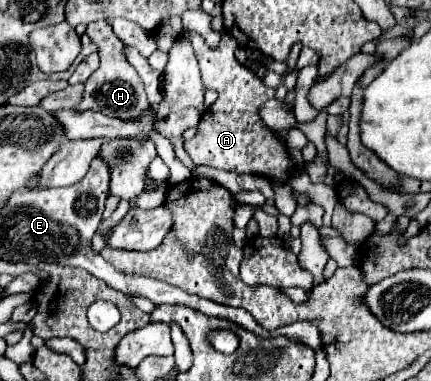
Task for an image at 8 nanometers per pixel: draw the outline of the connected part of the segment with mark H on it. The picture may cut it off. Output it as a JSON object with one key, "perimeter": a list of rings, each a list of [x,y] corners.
{"perimeter":[[[100,20],[100,22],[90,24],[86,34],[98,46],[100,68],[86,80],[84,98],[76,110],[96,110],[96,112],[102,112],[110,118],[120,118],[120,120],[138,120],[144,112],[156,112],[158,104],[148,102],[146,92],[144,92],[144,84],[142,84],[140,76],[136,74],[136,70],[124,58],[124,54],[122,54],[124,44],[120,38],[116,38],[116,34],[112,32],[112,26],[104,20]]]}

